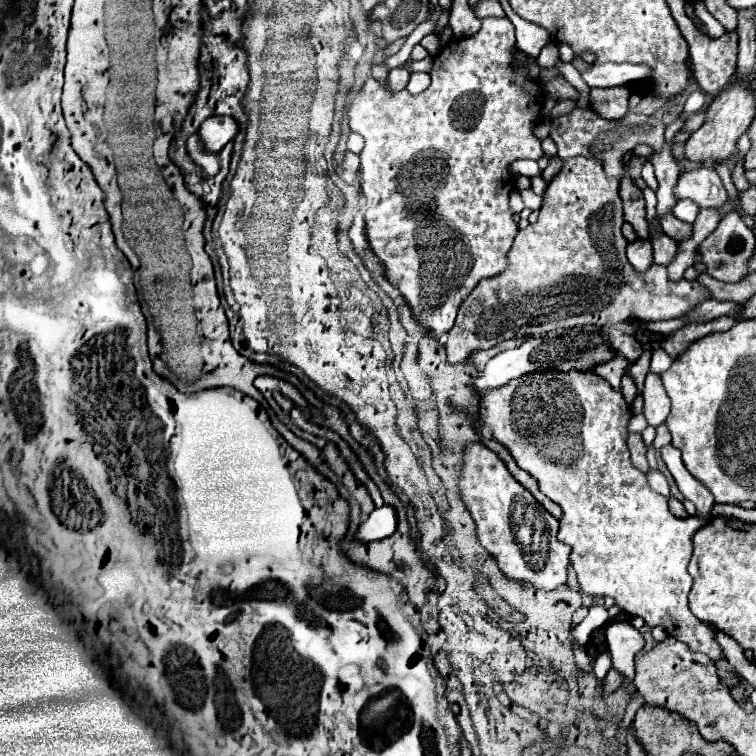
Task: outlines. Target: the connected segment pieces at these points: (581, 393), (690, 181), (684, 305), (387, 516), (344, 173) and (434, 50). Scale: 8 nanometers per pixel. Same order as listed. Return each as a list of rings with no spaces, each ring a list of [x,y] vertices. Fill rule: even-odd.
[[[533,372],[533,374],[527,374],[523,378],[511,380],[511,384],[505,384],[503,388],[495,388],[495,390],[485,392],[481,402],[485,402],[483,424],[489,426],[491,436],[497,442],[501,442],[511,452],[511,456],[515,458],[519,468],[523,468],[525,472],[529,472],[537,480],[539,490],[547,498],[551,498],[563,510],[563,516],[559,518],[559,534],[557,534],[557,538],[563,544],[571,546],[571,564],[573,564],[573,568],[577,572],[577,580],[579,580],[581,590],[585,594],[591,594],[591,596],[611,596],[621,610],[625,610],[625,612],[629,612],[633,616],[641,616],[649,626],[663,626],[669,636],[675,636],[677,640],[689,644],[691,650],[695,650],[695,652],[707,654],[713,662],[725,658],[719,642],[715,640],[715,630],[711,626],[707,626],[705,622],[701,622],[701,620],[695,620],[695,616],[689,610],[689,600],[687,600],[687,596],[691,592],[691,586],[693,586],[693,578],[687,572],[687,564],[689,564],[689,558],[691,558],[691,552],[693,552],[691,536],[701,528],[703,522],[693,518],[693,516],[689,516],[687,520],[675,518],[669,512],[669,508],[667,508],[667,498],[657,494],[657,492],[653,492],[649,488],[649,484],[647,484],[645,474],[631,464],[629,450],[627,450],[627,436],[629,436],[627,434],[627,422],[631,418],[631,408],[625,402],[623,394],[613,390],[611,384],[605,378],[601,378],[597,374],[591,374],[591,372],[587,372],[587,374],[581,374],[581,372]]]
[[[701,166],[691,172],[683,172],[675,186],[675,196],[679,200],[689,198],[701,208],[719,208],[727,202],[727,192],[719,174],[711,166]]]
[[[569,158],[569,160],[565,160],[561,172],[555,176],[555,180],[547,186],[547,190],[543,194],[539,220],[535,224],[527,226],[525,230],[519,230],[519,234],[517,234],[517,238],[513,242],[513,248],[509,250],[509,264],[507,264],[507,268],[499,276],[481,280],[475,286],[475,290],[471,292],[471,296],[467,296],[467,300],[463,300],[463,304],[459,306],[459,314],[457,314],[455,326],[449,332],[449,340],[445,344],[449,362],[457,364],[457,362],[465,360],[473,350],[487,350],[487,348],[495,346],[501,340],[509,340],[509,338],[515,338],[515,336],[521,338],[521,336],[527,334],[527,330],[533,330],[535,332],[533,336],[539,336],[539,334],[547,334],[547,332],[557,330],[557,328],[571,328],[571,326],[587,326],[587,324],[591,324],[591,326],[611,326],[611,324],[619,324],[619,322],[629,320],[629,316],[635,316],[635,318],[645,320],[645,322],[647,320],[671,320],[671,318],[679,318],[679,316],[687,314],[697,304],[701,304],[701,302],[711,298],[711,292],[707,288],[703,288],[701,284],[697,284],[697,282],[687,282],[687,280],[671,282],[667,278],[667,268],[665,266],[653,264],[647,270],[647,274],[637,274],[633,270],[633,266],[627,262],[627,256],[625,256],[627,240],[621,236],[621,224],[623,224],[623,210],[621,210],[621,198],[619,198],[619,182],[603,176],[603,166],[595,158]]]
[[[385,504],[369,514],[369,518],[361,524],[357,538],[361,542],[373,542],[391,536],[395,530],[397,530],[397,512],[393,506]]]
[[[347,152],[343,164],[337,166],[337,172],[341,174],[341,178],[343,178],[345,182],[353,184],[353,182],[357,180],[357,172],[359,172],[359,156],[353,154],[353,152]]]
[[[431,33],[428,36],[424,37],[421,42],[421,45],[427,47],[428,46],[428,52],[431,56],[435,56],[435,54],[438,54],[442,48],[442,45],[439,41],[439,38],[437,35]]]

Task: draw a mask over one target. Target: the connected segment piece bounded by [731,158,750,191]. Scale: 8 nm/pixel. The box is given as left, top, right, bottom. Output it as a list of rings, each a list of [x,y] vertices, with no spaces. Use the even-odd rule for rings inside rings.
[[[744,158],[741,159],[732,172],[732,180],[738,191],[744,191],[749,188],[750,184],[744,176]]]

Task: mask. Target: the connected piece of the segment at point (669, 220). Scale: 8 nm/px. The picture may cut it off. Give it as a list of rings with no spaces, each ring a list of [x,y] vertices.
[[[666,214],[661,218],[663,232],[677,243],[688,240],[692,235],[692,225],[677,219],[673,214]]]

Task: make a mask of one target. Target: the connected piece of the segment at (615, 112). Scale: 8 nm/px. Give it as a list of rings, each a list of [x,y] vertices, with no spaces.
[[[615,86],[615,88],[591,88],[589,94],[589,108],[607,120],[621,118],[629,108],[629,88],[627,86]]]

